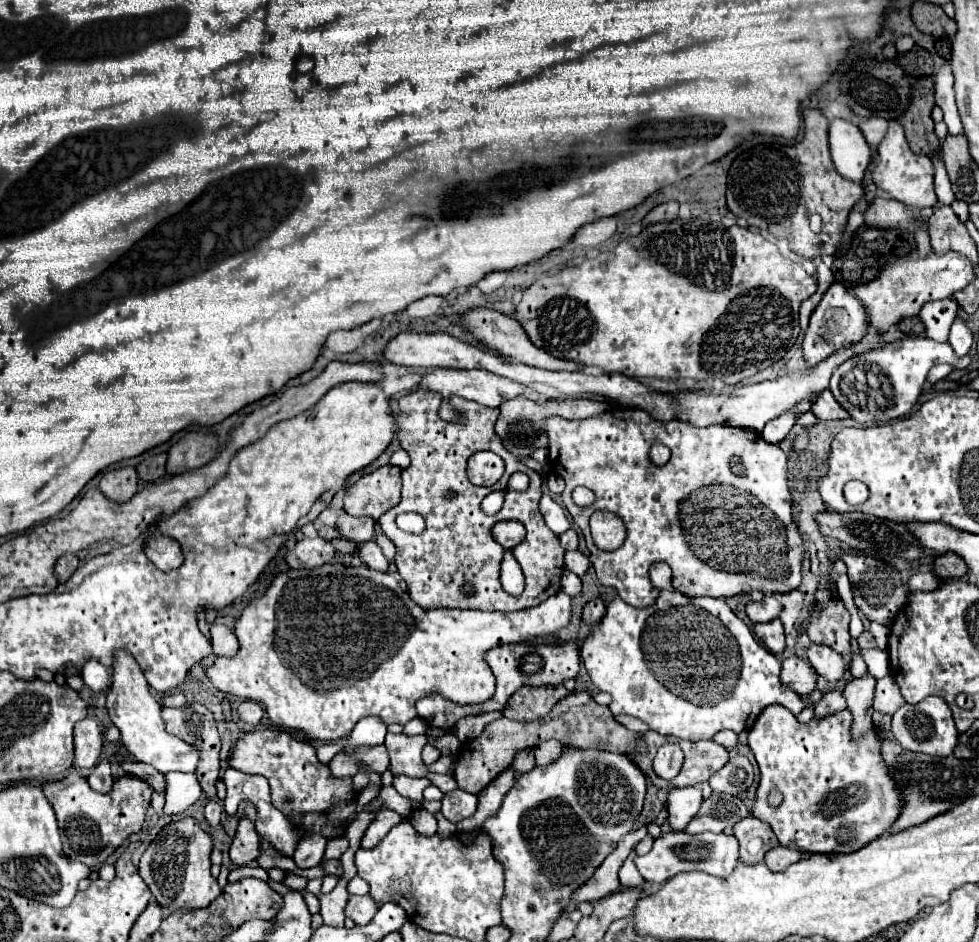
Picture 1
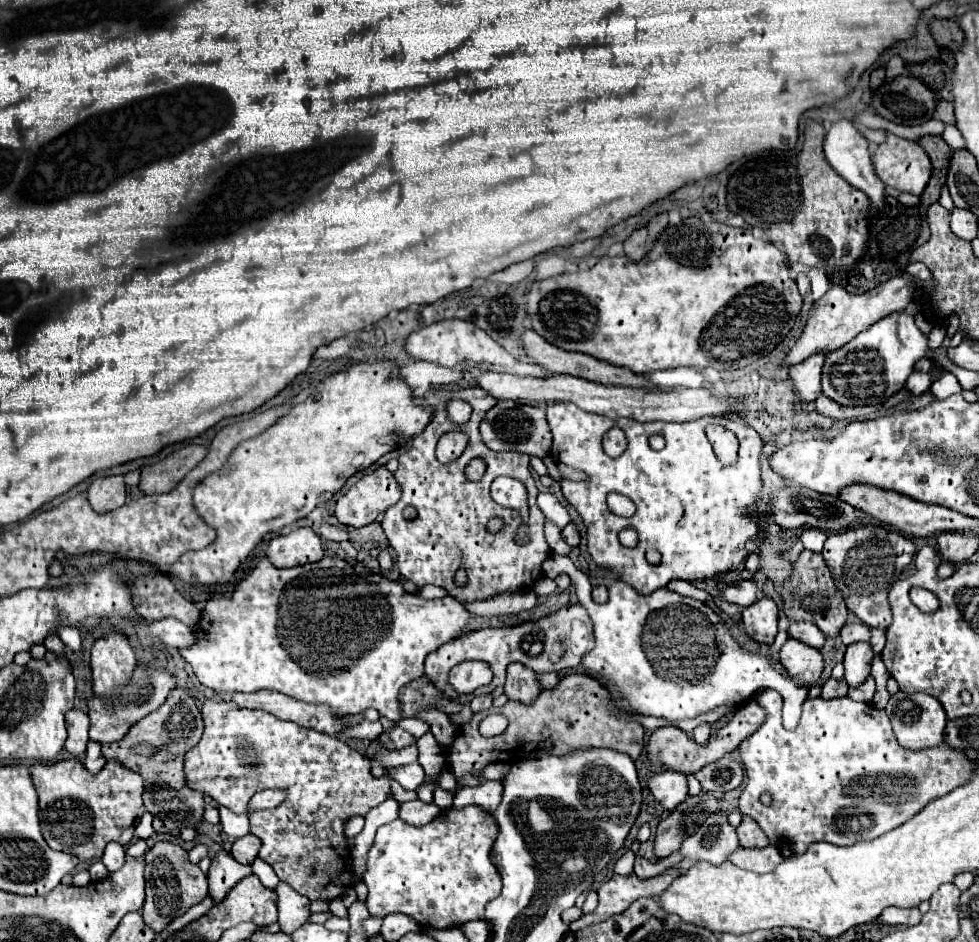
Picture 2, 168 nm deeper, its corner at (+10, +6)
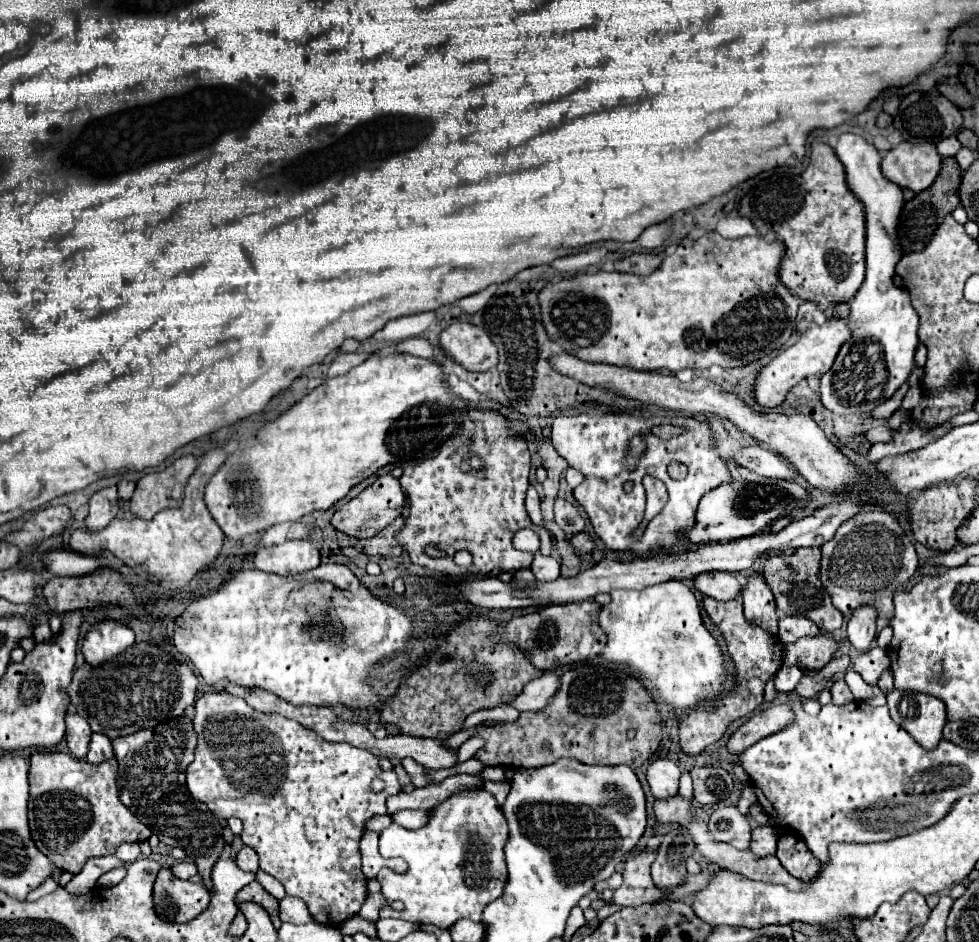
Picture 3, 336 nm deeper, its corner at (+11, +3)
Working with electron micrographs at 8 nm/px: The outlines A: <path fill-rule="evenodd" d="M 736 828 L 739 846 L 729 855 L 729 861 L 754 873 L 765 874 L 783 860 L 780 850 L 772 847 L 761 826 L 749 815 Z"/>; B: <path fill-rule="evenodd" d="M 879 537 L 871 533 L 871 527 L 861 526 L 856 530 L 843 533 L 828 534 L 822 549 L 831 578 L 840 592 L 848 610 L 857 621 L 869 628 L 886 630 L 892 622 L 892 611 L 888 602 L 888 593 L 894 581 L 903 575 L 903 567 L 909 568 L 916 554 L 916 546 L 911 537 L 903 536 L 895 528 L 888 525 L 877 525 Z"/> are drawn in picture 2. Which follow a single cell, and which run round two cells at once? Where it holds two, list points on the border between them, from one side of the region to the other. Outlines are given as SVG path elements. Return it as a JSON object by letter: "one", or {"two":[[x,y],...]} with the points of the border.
{"A":{"two":[[769,844],[761,848],[739,846]]},"B":"one"}

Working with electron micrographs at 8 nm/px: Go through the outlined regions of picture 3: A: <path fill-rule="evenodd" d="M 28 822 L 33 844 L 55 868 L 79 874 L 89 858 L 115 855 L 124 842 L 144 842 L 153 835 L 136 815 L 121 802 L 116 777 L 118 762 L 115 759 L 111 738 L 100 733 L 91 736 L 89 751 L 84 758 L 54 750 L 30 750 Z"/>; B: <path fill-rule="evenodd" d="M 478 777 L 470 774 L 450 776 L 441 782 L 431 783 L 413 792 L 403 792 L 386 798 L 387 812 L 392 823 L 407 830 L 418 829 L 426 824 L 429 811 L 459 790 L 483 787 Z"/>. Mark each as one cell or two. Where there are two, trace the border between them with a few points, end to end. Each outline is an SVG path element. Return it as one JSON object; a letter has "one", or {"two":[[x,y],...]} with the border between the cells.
{"A":{"two":[[86,758],[94,764],[111,757],[114,758]]},"B":{"two":[[428,811],[400,809],[390,814]]}}

